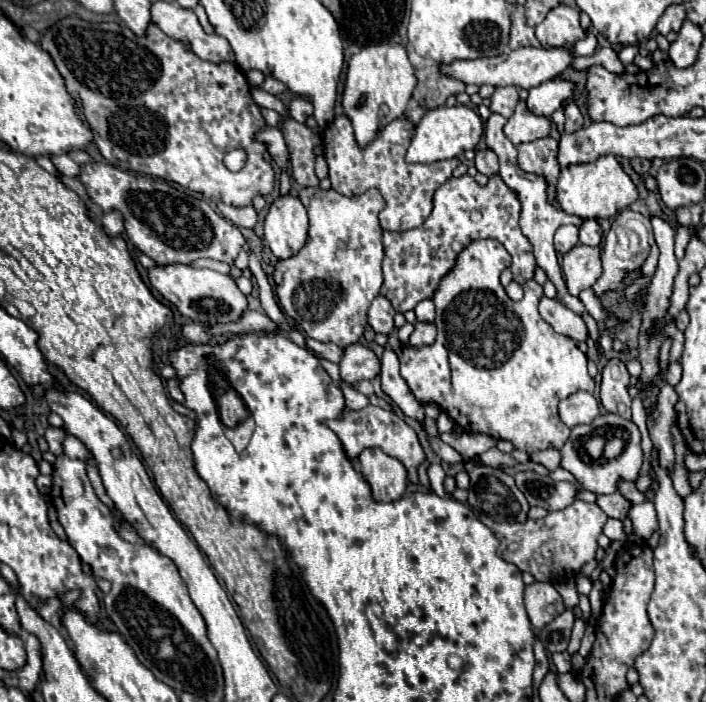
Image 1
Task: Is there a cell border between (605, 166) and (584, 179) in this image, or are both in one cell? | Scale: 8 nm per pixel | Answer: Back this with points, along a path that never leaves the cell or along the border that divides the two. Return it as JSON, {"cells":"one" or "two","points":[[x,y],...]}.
{"cells":"one","points":[[596,176]]}

